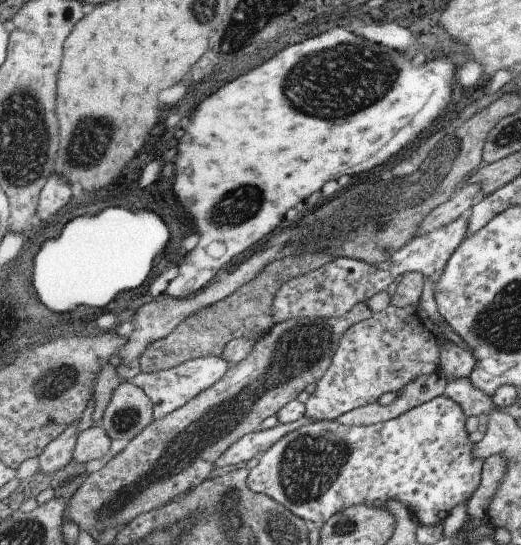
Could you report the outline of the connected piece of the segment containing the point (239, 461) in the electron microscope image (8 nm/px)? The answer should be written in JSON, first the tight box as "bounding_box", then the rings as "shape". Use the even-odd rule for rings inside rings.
{"bounding_box":[216,417,316,468],"shape":[[[306,417],[301,422],[279,424],[268,430],[250,433],[248,436],[242,437],[235,445],[232,445],[223,457],[217,460],[216,467],[236,465],[239,468],[251,460],[263,456],[263,453],[271,449],[280,439],[283,439],[283,436],[311,422],[316,421]]]}

